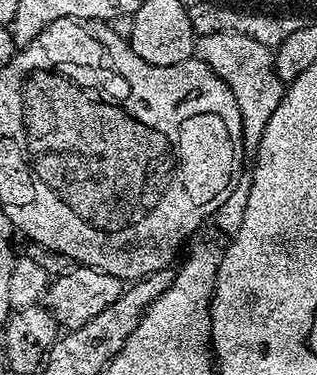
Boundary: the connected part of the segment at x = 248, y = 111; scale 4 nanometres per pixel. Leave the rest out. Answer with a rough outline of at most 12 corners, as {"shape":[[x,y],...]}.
{"shape":[[240,33],[195,38],[232,89],[243,152],[257,152],[284,90],[274,51]]}

